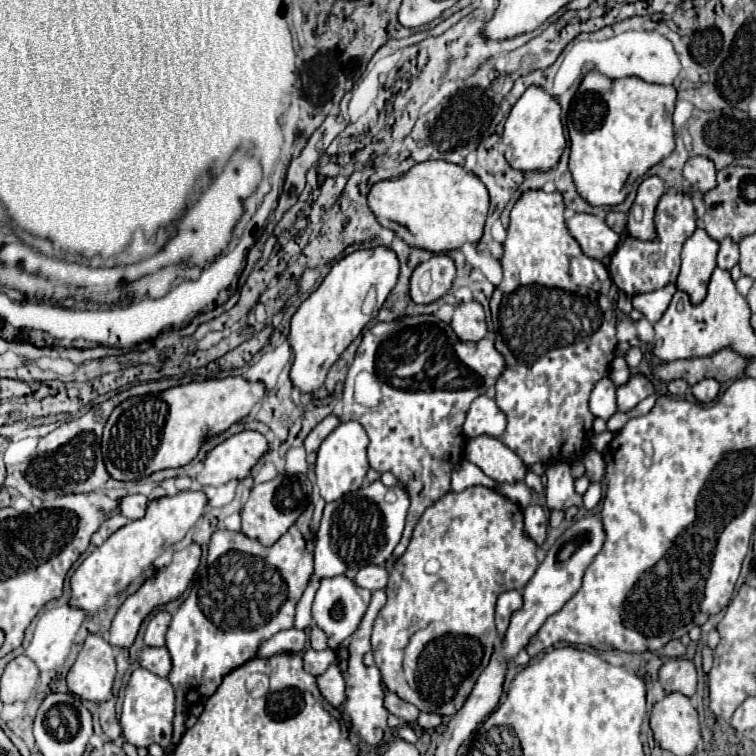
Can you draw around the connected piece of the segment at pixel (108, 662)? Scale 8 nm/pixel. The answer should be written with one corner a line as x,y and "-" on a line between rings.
88,635
68,673
68,689
84,701
102,703
112,697
114,677
114,649
104,637

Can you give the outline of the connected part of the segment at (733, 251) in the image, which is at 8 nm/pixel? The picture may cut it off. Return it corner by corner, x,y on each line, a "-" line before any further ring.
726,239
720,243
720,251
718,251
718,267
730,271
734,265
738,263
738,243

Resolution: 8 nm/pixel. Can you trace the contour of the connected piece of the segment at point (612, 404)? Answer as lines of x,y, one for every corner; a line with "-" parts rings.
604,377
602,381
598,381
598,385
592,389
590,411
594,417
606,419
606,421
618,411
616,385
610,381
610,377

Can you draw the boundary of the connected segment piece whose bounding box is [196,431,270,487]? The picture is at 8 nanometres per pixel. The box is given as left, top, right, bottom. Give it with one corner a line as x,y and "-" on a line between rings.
258,431
236,433
206,455
204,469
196,477
196,481
200,485
218,487
232,479
244,479
268,451
270,445
262,433

